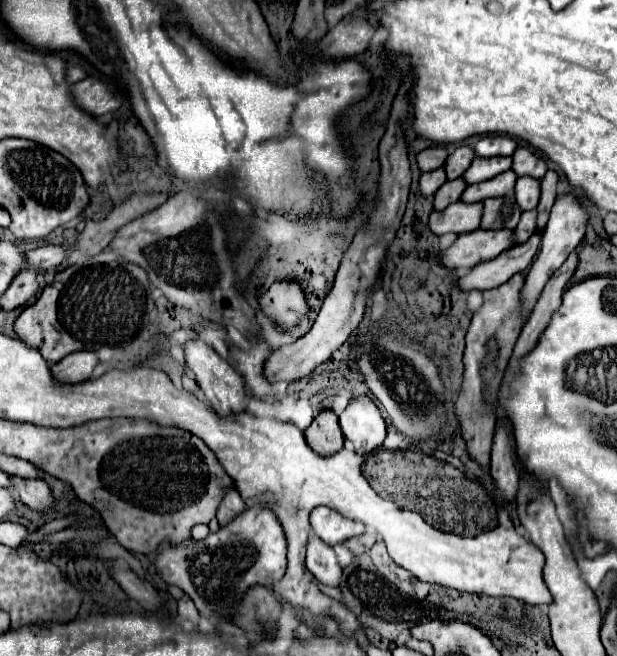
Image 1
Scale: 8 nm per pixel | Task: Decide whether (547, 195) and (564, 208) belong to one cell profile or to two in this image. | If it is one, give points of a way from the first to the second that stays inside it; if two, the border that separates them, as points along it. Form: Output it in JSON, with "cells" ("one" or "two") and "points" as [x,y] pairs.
{"cells":"two","points":[[540,232],[544,231],[544,228],[546,227],[546,224],[548,223],[550,217],[552,206],[555,204],[555,201],[558,197]]}

